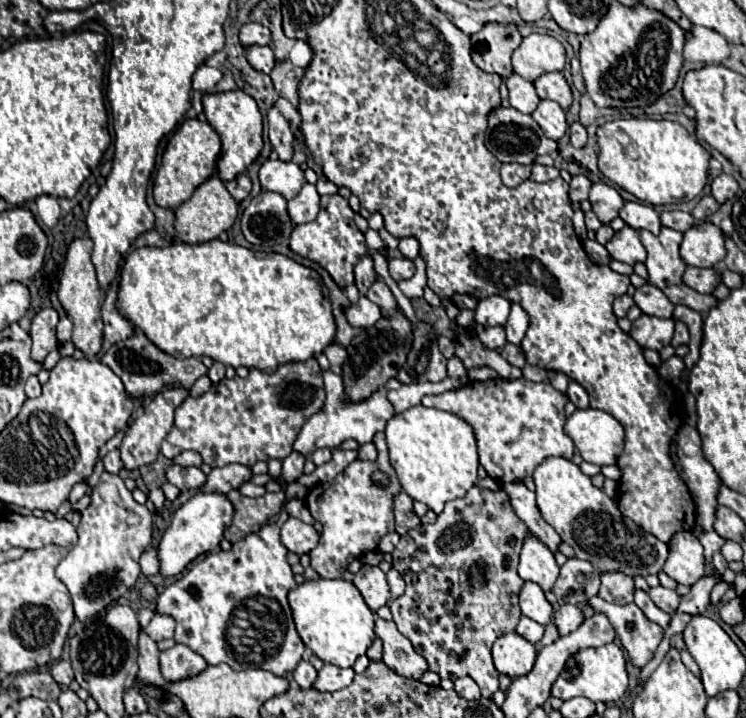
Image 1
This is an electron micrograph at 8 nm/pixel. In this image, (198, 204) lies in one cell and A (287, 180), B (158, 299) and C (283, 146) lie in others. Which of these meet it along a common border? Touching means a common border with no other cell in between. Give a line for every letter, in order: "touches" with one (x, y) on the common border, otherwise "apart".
A: apart
B: touches (199, 242)
C: apart

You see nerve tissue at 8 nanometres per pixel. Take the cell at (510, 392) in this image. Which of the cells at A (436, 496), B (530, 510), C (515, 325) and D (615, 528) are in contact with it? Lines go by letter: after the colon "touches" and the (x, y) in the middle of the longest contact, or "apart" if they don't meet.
A: touches (461, 419)
B: touches (511, 481)
C: apart
D: touches (548, 457)

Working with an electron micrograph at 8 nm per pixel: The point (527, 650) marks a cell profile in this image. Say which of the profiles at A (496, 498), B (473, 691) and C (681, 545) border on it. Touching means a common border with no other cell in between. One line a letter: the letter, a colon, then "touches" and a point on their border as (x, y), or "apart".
A: touches (491, 650)
B: apart
C: apart

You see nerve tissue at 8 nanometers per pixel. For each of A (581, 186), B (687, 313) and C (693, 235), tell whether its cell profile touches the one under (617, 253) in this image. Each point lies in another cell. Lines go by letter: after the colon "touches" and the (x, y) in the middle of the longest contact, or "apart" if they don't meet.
A: apart
B: apart
C: apart

